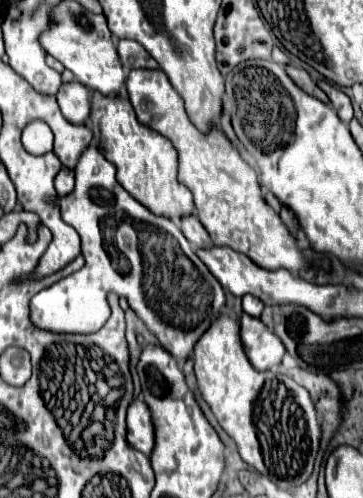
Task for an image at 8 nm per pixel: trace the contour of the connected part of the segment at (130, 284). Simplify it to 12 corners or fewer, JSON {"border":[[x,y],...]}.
{"border":[[88,146],[60,216],[86,266],[30,300],[94,332],[124,296],[178,362],[226,296],[180,228]]}

